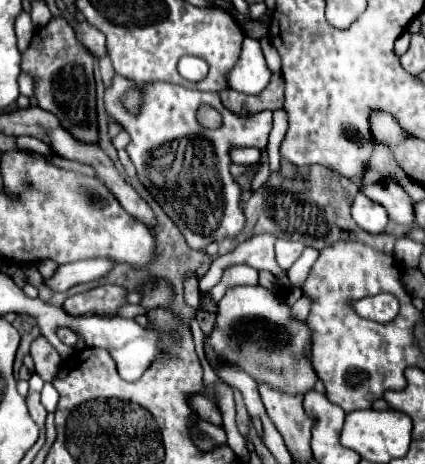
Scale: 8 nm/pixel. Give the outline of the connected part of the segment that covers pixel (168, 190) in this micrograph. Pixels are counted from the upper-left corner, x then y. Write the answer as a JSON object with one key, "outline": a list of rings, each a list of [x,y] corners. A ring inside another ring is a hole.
{"outline":[[[115,76],[113,86],[105,90],[105,106],[109,116],[123,124],[131,136],[127,152],[143,186],[177,224],[189,248],[205,252],[211,242],[237,236],[245,224],[245,216],[239,204],[241,190],[229,174],[229,150],[233,146],[265,148],[271,132],[271,110],[261,110],[253,116],[237,116],[221,104],[217,92],[201,92],[169,82],[157,82],[145,88],[145,104],[141,106],[141,112],[131,114],[121,104],[121,94],[131,88],[131,80],[123,80],[121,86],[121,76]],[[201,104],[211,104],[221,112],[221,128],[207,130],[197,122],[197,108]]]}

